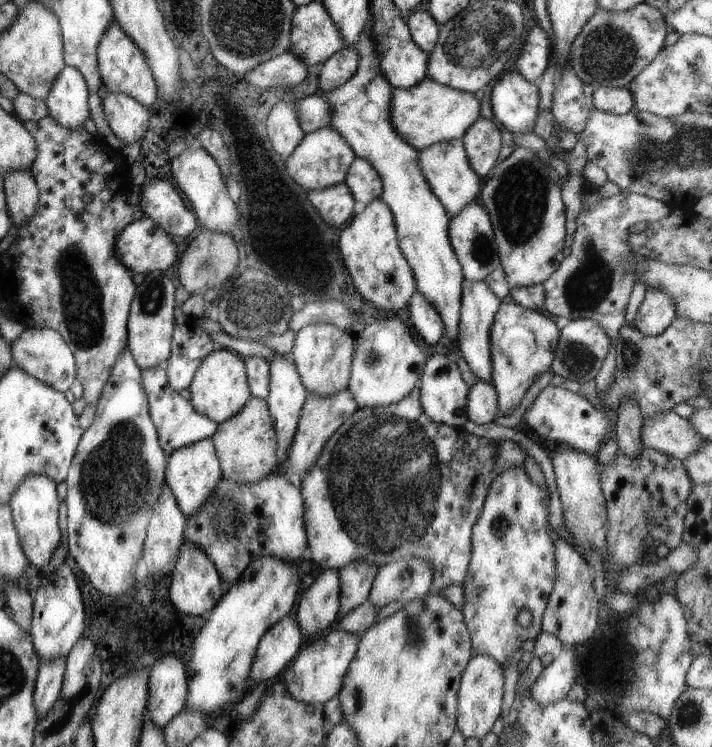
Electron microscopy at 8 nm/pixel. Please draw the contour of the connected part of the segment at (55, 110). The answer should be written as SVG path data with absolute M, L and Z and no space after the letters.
M64 65L44 100L48 115L63 128L81 128L83 122L90 118L87 96L88 88L81 73L76 68Z

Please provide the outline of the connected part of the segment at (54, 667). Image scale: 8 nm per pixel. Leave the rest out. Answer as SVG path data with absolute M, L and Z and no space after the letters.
M65 659L44 660L38 664L36 683L32 694L38 720L51 705L59 703L59 691L64 673Z

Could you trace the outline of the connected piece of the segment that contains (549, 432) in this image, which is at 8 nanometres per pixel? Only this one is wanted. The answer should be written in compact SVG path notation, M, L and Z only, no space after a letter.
M544 386L523 412L522 419L537 432L542 441L563 442L571 449L583 451L591 456L596 456L599 446L603 444L603 438L611 430L611 424L603 411L597 412L578 392L572 393L561 386Z

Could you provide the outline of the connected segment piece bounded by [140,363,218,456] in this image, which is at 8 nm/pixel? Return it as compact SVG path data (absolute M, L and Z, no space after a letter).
M163 364L140 369L140 383L148 402L149 416L157 431L159 446L166 456L169 456L176 448L191 444L205 437L211 437L213 432L217 430L218 424L195 412L190 401L185 400L167 384Z

